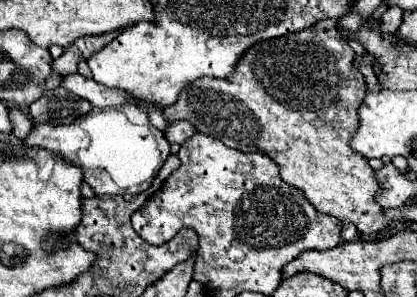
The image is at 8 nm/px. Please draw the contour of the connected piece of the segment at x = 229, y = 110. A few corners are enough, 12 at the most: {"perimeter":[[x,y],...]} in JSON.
{"perimeter":[[324,19],[200,77],[168,123],[260,151],[320,213],[390,221],[352,151],[366,95]]}

